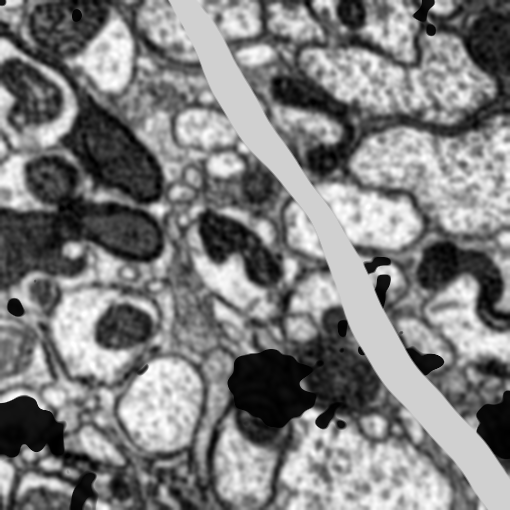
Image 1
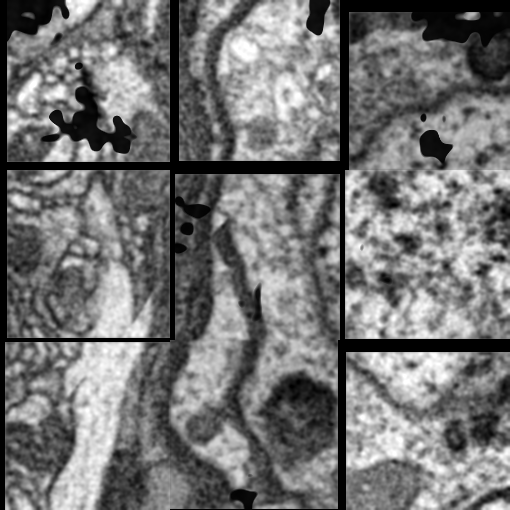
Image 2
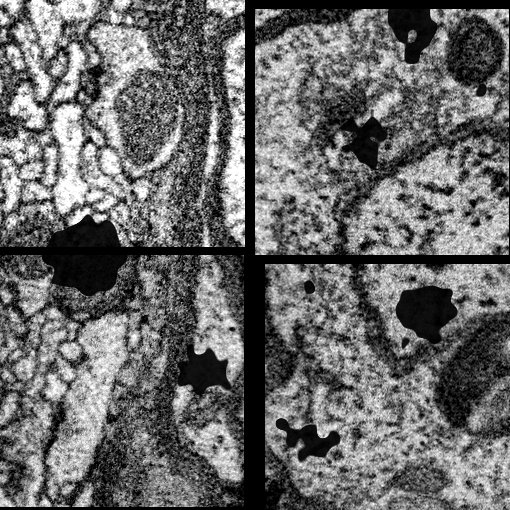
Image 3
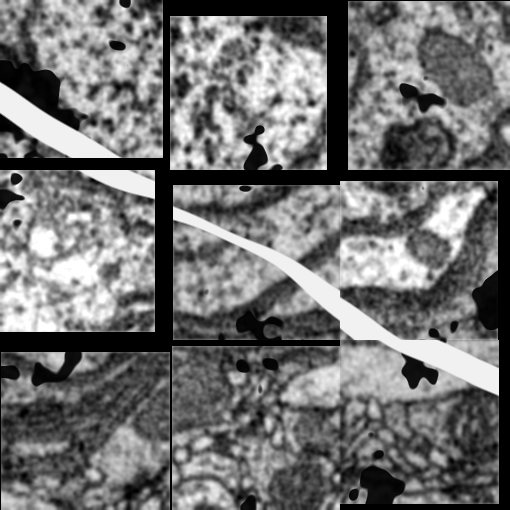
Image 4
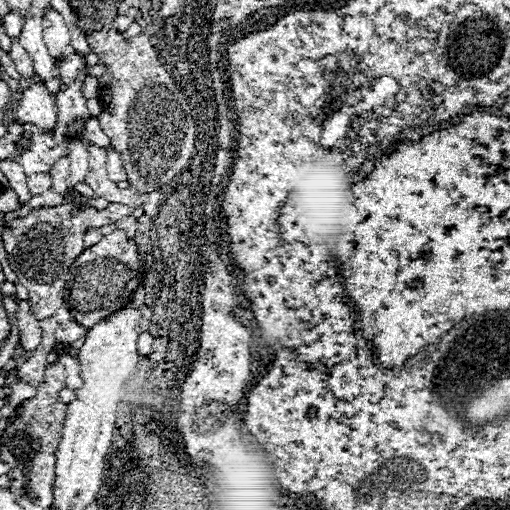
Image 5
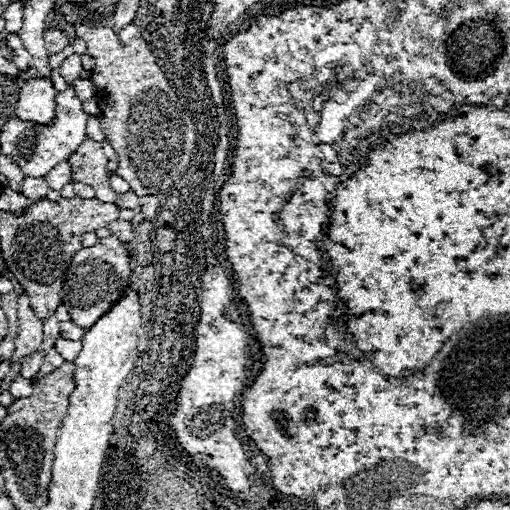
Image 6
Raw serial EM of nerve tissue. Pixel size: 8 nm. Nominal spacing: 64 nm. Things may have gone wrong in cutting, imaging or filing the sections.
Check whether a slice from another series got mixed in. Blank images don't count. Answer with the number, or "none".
1

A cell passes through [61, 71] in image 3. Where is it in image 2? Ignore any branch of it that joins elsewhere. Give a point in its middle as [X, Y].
[58, 64]

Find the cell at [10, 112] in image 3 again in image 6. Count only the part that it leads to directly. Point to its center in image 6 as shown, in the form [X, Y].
[36, 104]

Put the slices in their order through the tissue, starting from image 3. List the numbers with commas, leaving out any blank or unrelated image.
3, 5, 6, 4, 2

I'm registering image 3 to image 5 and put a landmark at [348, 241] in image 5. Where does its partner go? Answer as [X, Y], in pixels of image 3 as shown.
[347, 249]

